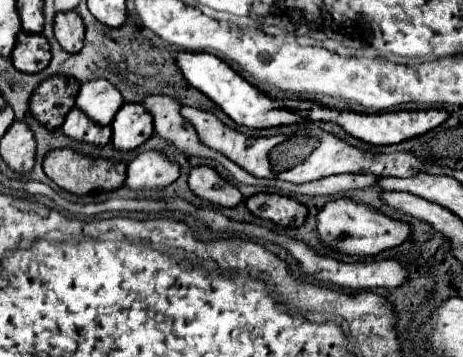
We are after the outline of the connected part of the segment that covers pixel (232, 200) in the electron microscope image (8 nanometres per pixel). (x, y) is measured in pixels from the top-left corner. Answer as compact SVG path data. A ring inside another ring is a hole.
M208 165L192 167L188 175L188 185L198 197L220 207L236 207L242 201L242 193L238 191L238 187L224 181L218 171Z

